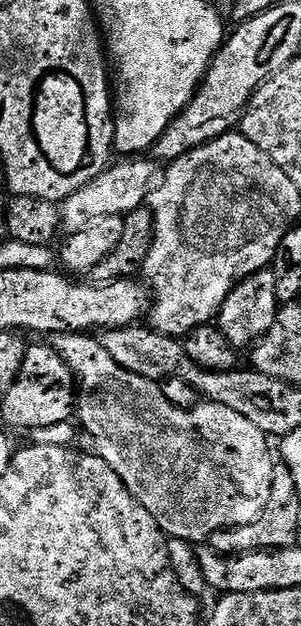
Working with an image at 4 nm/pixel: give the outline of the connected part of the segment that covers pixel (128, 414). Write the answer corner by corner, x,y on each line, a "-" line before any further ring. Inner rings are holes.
62,332
54,335
53,345
55,351
61,356
61,360
65,360
65,364
75,376
77,383
77,422
82,429
83,426
87,429
88,436
95,441
94,453
103,458
105,464
109,464
109,468
113,468
113,472
117,472
117,476
121,476
125,488
129,488
129,492
145,508
145,512
149,512
149,516
153,516
153,520
157,520
157,524
164,534
192,544
199,544
210,539
213,532
225,530
229,526
247,526
259,519
261,512
269,504
269,496
273,492
277,462
276,459
271,459
271,446
267,443
270,442
268,435
263,434
261,428
257,424
253,424
253,420
249,420
241,412
237,412
225,404
208,400
200,401
198,404
188,407
173,404
163,395
163,387
156,379
146,378
137,372
126,370
121,364
117,364
117,360
113,360
113,356
109,356
109,352
105,352
105,348
101,348
99,338
92,336
90,333

